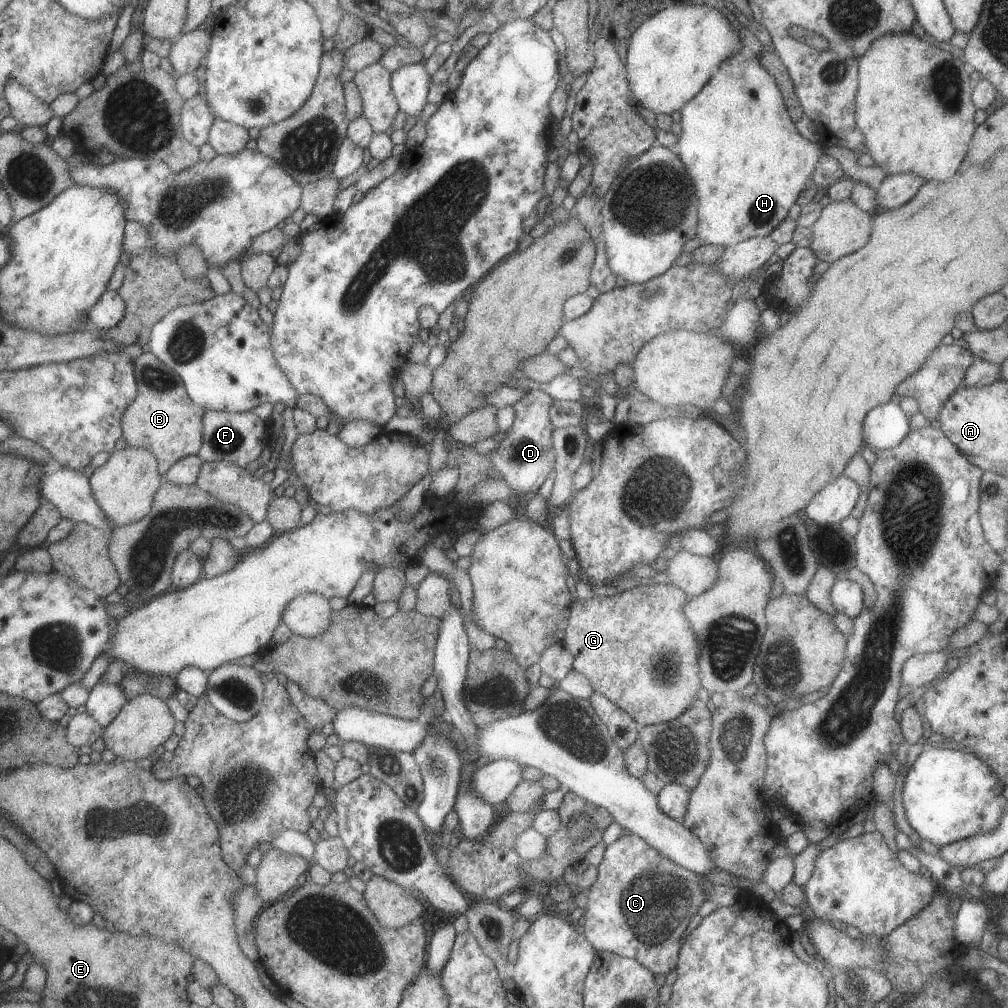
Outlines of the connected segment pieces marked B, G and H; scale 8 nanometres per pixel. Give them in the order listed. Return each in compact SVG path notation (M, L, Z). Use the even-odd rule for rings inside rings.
M144 349L142 354L132 362L137 396L130 404L127 404L127 409L121 416L122 437L127 447L145 448L151 452L155 456L159 475L164 476L171 464L175 464L181 458L197 455L201 442L203 442L202 417L205 410L188 398L179 376L176 376L165 364L157 360L150 351Z
M638 581L633 588L613 596L577 600L570 606L561 646L573 656L572 669L583 674L595 693L623 710L639 728L674 720L697 699L699 646L681 612L687 600L691 597L671 584Z
M740 53L733 54L727 62L723 60L723 64L719 64L707 84L679 111L681 132L673 149L691 176L699 200L695 238L704 245L725 248L757 236L769 236L771 230L787 218L789 208L805 182L811 180L815 164L822 155L815 138L790 120L775 80L759 64L756 56L745 58Z

